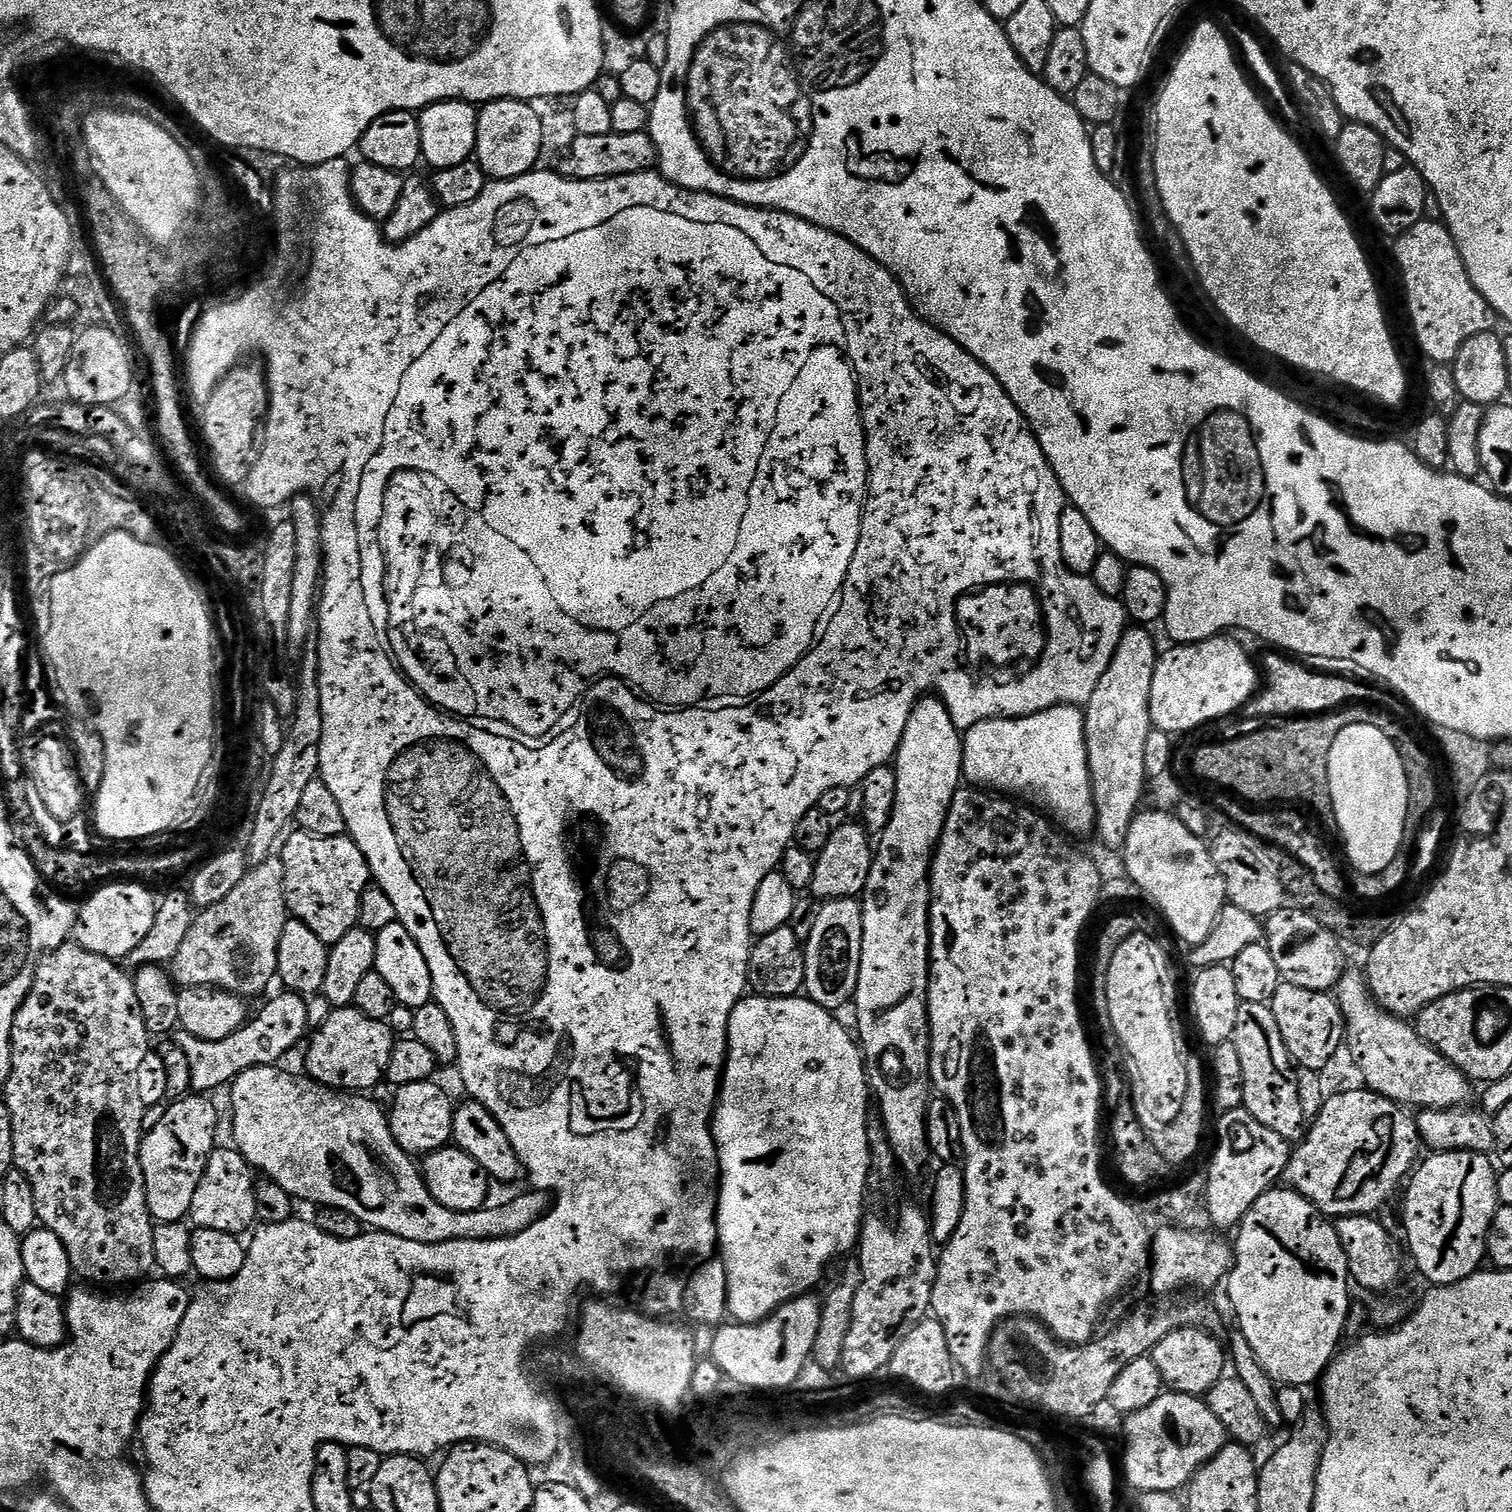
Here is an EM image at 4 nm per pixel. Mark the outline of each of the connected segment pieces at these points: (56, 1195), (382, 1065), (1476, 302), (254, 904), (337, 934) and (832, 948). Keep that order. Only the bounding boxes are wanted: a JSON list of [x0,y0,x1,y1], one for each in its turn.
[[2,940,168,1284],[304,1006,397,1093],[1395,218,1490,365],[170,854,290,994],[298,831,370,944],[803,899,864,1010]]

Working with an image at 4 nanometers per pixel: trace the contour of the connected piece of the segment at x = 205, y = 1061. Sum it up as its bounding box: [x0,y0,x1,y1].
[176,991,310,1094]

